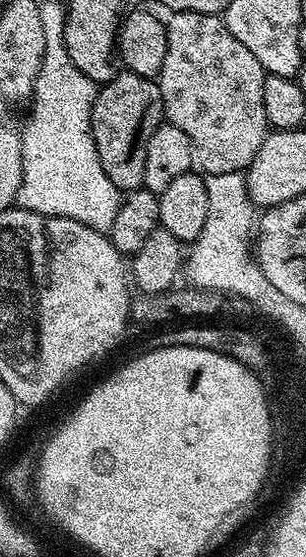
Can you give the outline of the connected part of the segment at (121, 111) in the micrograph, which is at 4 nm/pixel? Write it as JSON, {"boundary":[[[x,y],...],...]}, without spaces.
{"boundary":[[[118,72],[112,80],[104,83],[98,90],[101,91],[98,92],[97,99],[91,102],[90,122],[95,149],[99,154],[99,164],[103,172],[107,172],[107,180],[111,180],[111,184],[115,184],[117,190],[128,192],[142,189],[145,185],[143,164],[147,160],[147,140],[151,140],[155,128],[162,125],[165,117],[161,90],[154,79],[128,72]]]}

